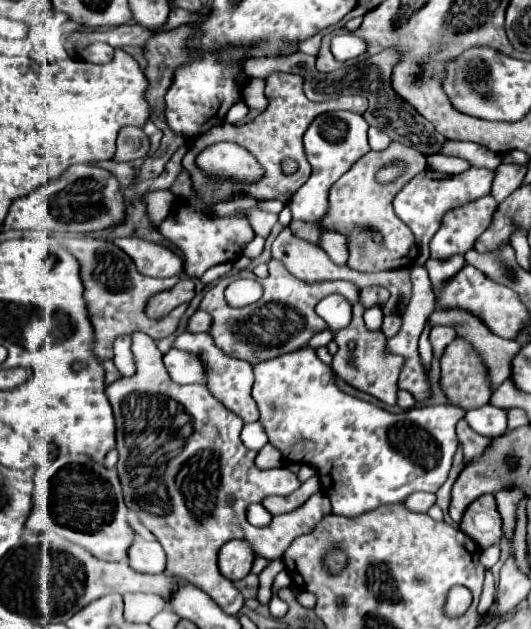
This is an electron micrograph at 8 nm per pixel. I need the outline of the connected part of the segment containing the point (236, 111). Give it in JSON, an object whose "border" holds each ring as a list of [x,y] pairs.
{"border":[[[236,103],[234,107],[230,107],[230,111],[226,113],[225,121],[230,124],[236,124],[242,121],[248,115],[248,105],[246,103]]]}

